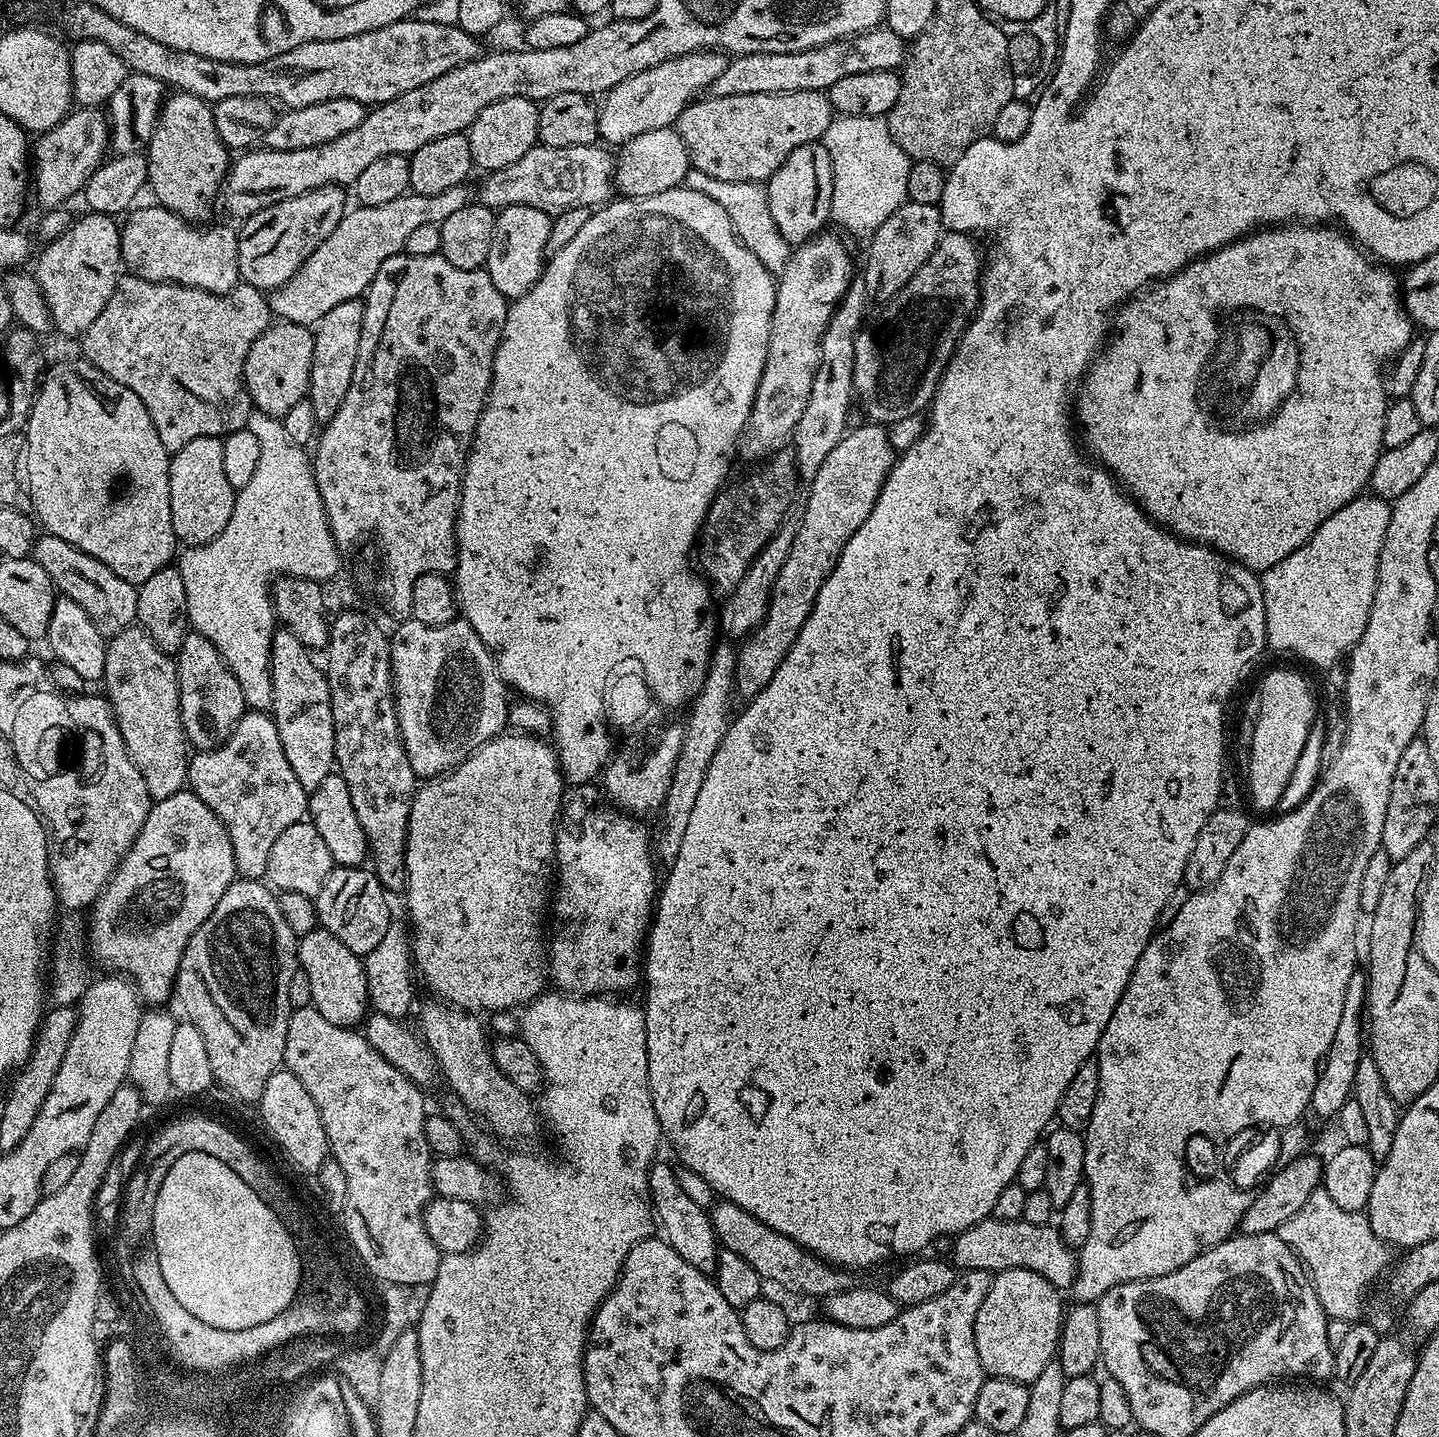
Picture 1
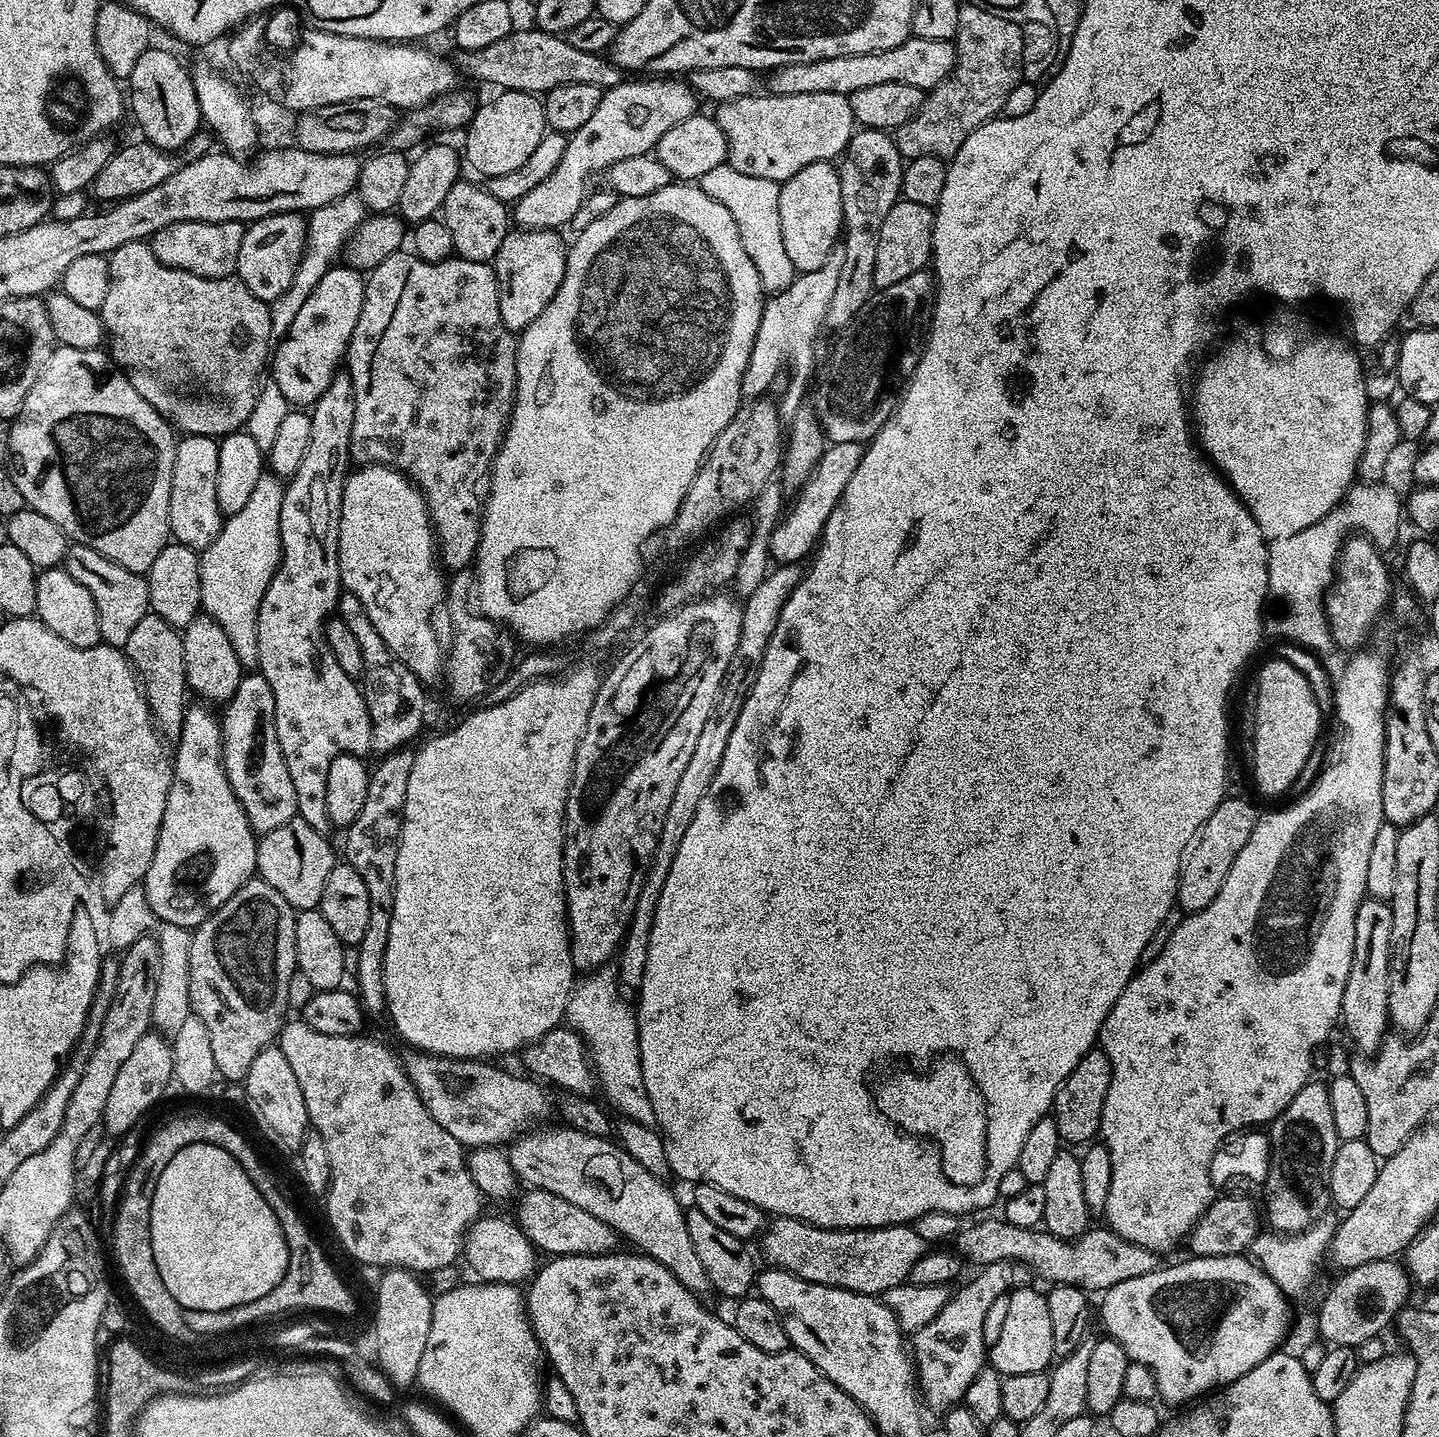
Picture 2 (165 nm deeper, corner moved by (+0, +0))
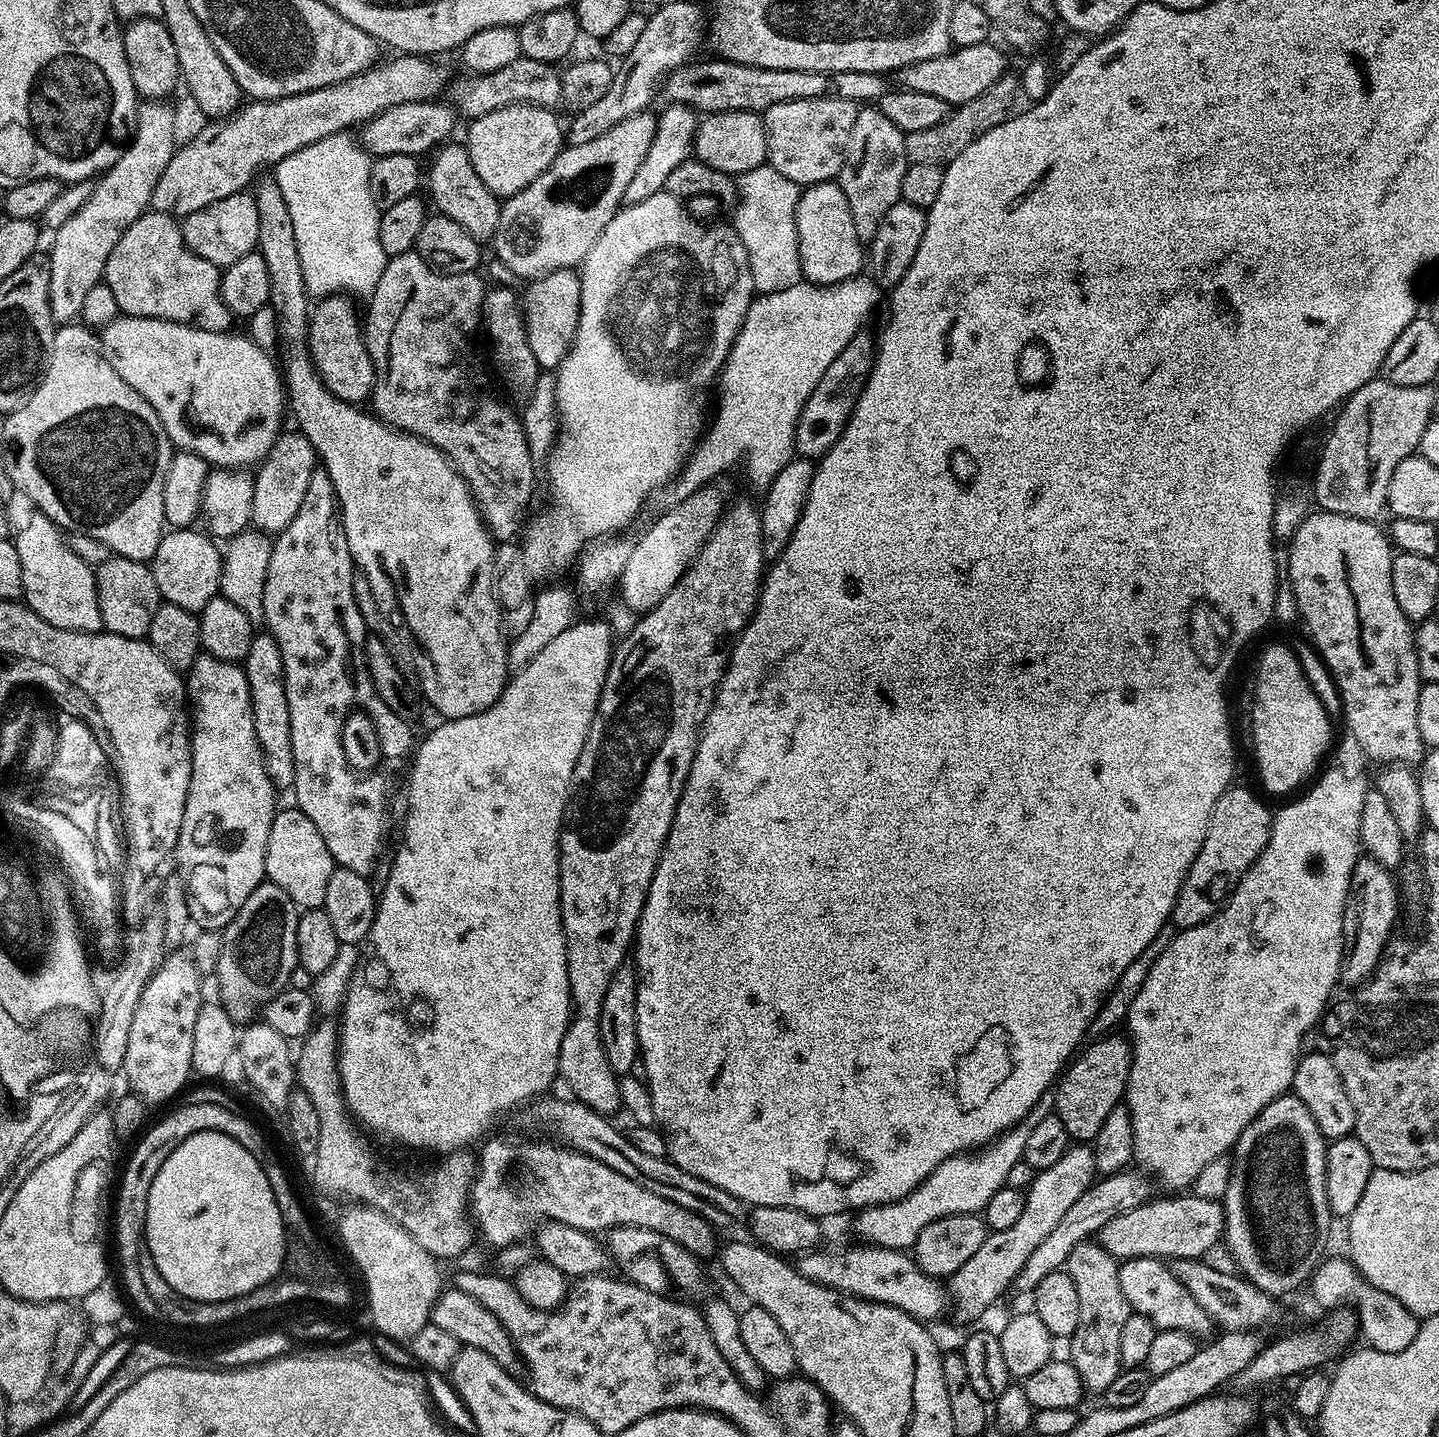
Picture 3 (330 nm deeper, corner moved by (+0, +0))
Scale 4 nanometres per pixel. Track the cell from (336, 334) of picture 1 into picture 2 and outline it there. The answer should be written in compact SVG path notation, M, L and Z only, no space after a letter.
M341 370L326 386L326 394L316 399L311 405L310 415L310 446L306 446L306 454L302 458L302 466L287 481L284 497L282 498L282 514L280 515L280 566L277 568L270 586L266 588L266 594L262 598L262 606L258 610L258 658L260 659L258 671L261 676L270 682L270 690L274 690L274 718L278 730L278 746L282 746L282 758L286 758L286 770L290 770L290 778L294 781L294 794L296 795L296 816L299 819L310 822L314 830L327 833L330 825L326 812L326 774L330 770L330 762L334 758L345 754L364 754L372 747L372 723L366 710L366 702L361 685L342 666L338 666L338 658L334 658L334 650L330 648L330 642L324 633L324 626L330 617L337 611L342 585L340 583L340 563L338 562L338 534L340 533L340 515L342 514L342 494L344 493L344 482L349 475L350 467L350 442L354 430L354 382L347 371Z

